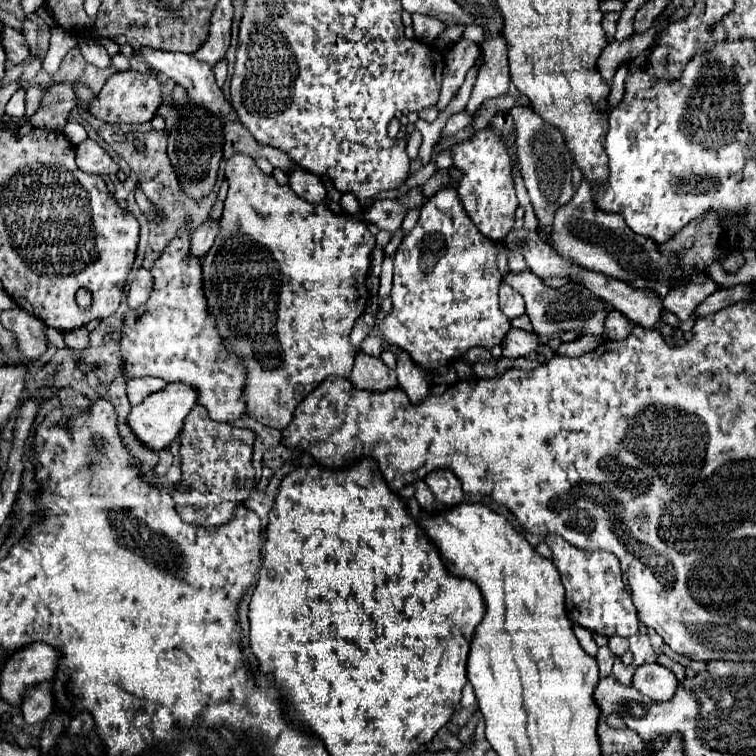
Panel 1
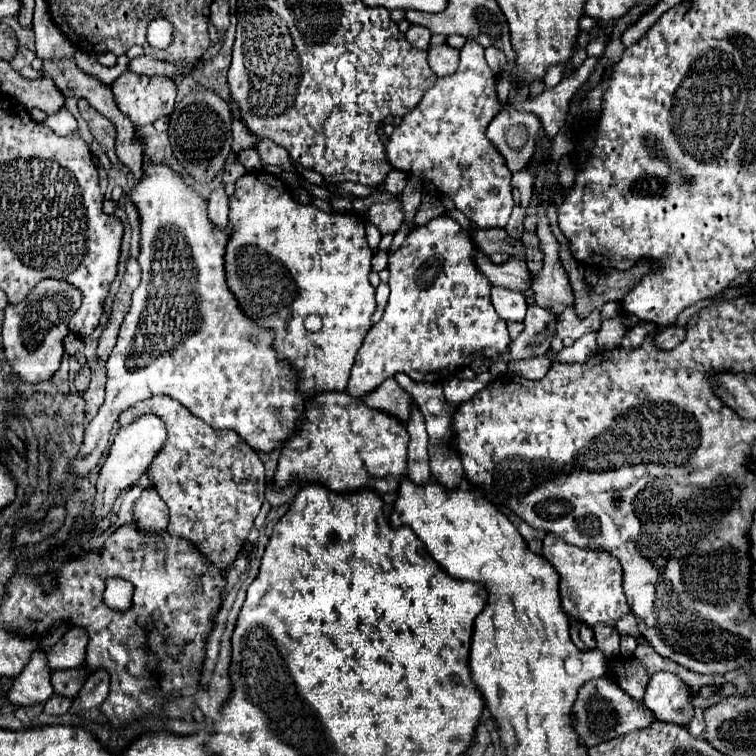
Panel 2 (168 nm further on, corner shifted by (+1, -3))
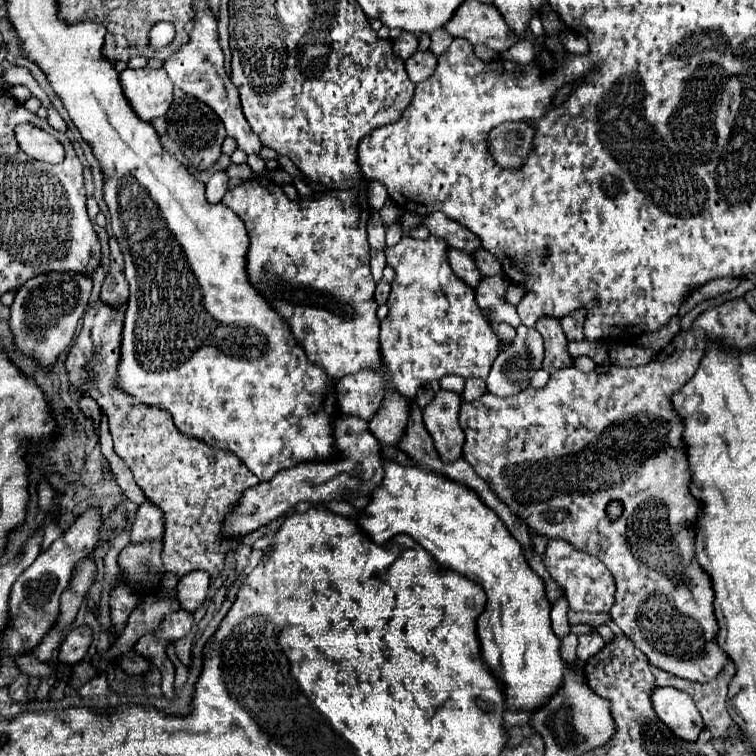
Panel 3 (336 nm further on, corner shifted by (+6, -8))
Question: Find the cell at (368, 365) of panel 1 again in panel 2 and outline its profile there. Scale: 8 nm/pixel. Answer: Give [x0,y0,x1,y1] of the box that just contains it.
[364,378,414,424]

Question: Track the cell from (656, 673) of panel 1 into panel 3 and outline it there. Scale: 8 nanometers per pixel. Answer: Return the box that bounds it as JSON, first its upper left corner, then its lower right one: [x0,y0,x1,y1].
[651,687,703,741]

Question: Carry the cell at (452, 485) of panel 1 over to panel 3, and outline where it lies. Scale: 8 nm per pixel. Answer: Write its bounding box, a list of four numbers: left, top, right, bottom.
[423,389,465,463]

